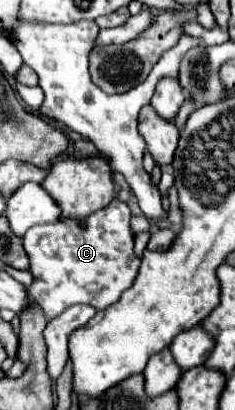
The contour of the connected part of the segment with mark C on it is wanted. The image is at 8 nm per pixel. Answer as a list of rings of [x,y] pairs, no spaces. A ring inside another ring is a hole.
[[[113,199],[105,209],[87,217],[83,225],[73,219],[63,219],[35,225],[25,233],[23,247],[29,255],[29,271],[33,275],[29,295],[41,305],[47,319],[55,319],[77,303],[105,309],[135,281],[141,259],[133,251],[135,235],[129,217],[129,207],[123,201]]]

